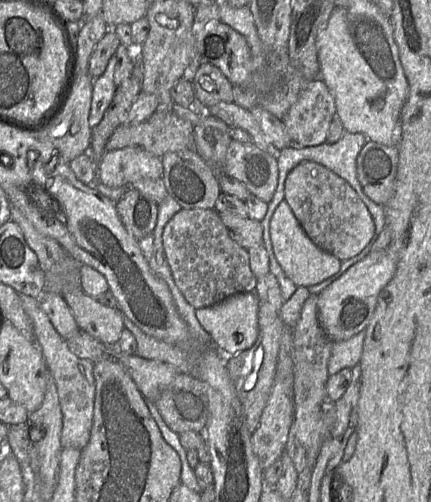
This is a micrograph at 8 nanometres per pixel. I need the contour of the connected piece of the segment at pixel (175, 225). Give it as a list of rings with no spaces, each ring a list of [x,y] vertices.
[[[214,209],[177,212],[163,230],[163,247],[177,287],[195,309],[215,305],[243,292],[254,292],[257,278],[250,268],[248,251],[230,237]]]

